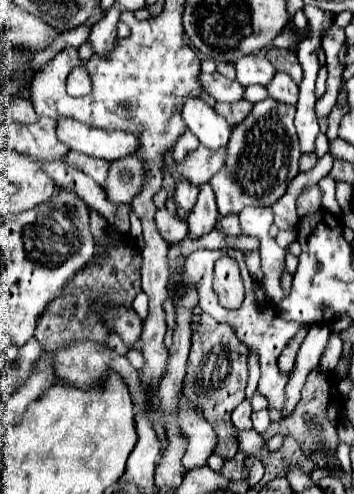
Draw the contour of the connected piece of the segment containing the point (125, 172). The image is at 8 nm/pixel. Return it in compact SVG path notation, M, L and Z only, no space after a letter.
M134 156L120 158L120 162L112 162L108 180L102 186L106 190L108 200L116 204L130 204L130 200L142 190L144 174L146 170L142 162Z

